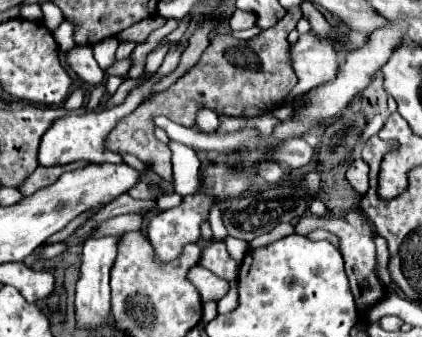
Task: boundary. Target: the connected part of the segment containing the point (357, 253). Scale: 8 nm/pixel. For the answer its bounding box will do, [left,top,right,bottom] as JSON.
[295,210,383,312]

